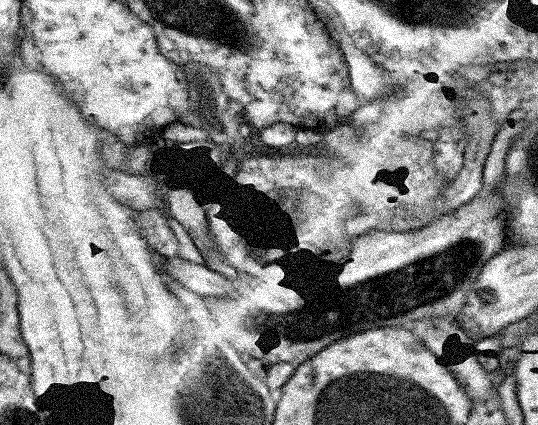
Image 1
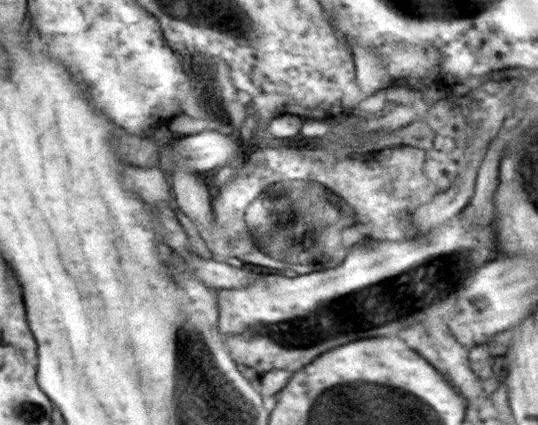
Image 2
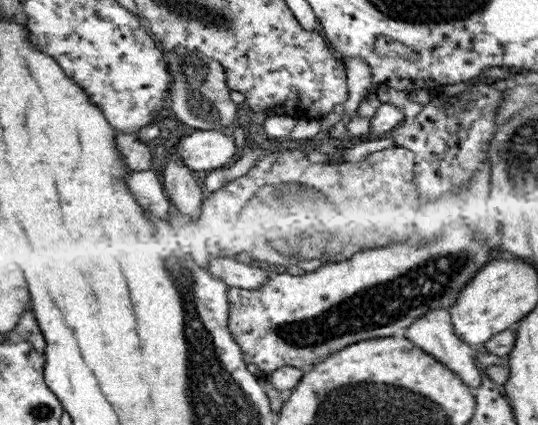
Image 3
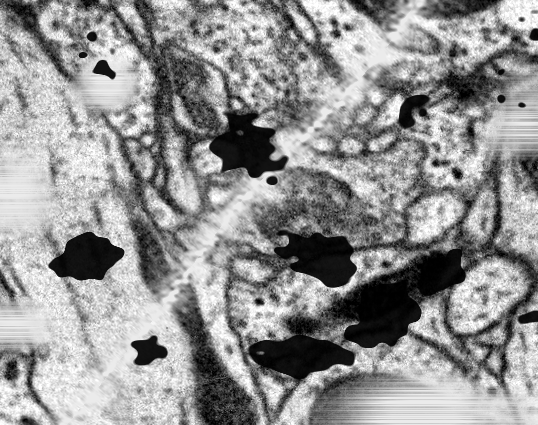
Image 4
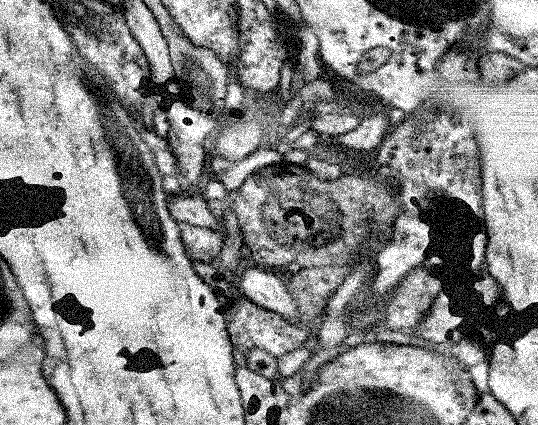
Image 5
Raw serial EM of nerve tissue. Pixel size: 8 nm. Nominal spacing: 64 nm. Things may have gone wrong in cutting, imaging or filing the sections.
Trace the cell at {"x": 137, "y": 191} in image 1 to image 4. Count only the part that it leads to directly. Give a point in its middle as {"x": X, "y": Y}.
{"x": 164, "y": 214}

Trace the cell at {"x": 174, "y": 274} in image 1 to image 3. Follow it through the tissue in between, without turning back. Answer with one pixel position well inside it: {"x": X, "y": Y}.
{"x": 235, "y": 275}

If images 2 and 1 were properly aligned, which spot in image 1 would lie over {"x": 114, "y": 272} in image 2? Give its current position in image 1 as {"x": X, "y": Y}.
{"x": 108, "y": 280}

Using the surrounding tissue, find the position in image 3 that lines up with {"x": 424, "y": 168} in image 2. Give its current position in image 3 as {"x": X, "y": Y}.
{"x": 416, "y": 170}

